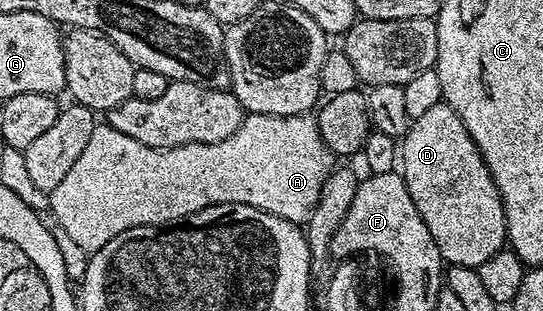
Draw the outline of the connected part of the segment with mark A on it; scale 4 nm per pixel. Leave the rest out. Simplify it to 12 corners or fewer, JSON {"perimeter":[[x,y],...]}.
{"perimeter":[[310,114],[148,148],[105,124],[49,191],[93,252],[248,204],[305,223],[336,158]]}

